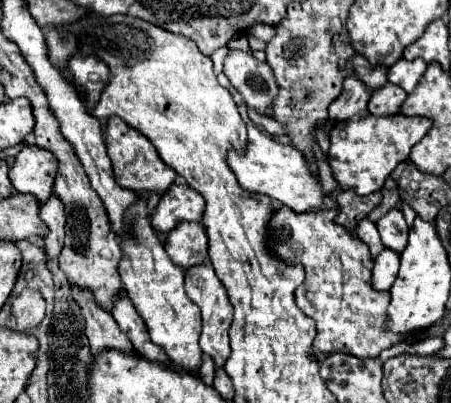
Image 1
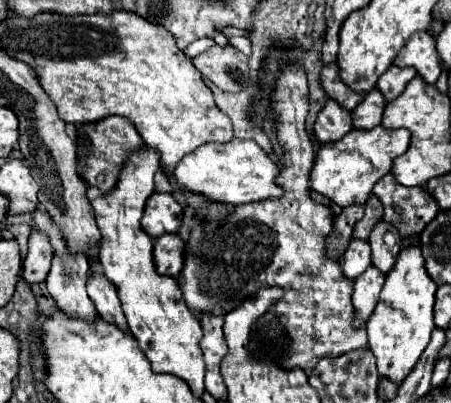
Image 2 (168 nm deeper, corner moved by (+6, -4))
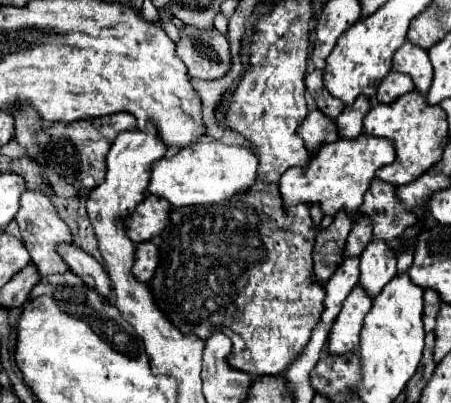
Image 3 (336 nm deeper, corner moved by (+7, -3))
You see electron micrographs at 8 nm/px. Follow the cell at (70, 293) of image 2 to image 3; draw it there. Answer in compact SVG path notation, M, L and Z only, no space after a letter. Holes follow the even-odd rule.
M24 191L20 197L20 211L16 213L16 221L20 227L22 241L32 255L32 263L40 271L40 275L52 275L52 273L64 273L68 271L68 265L62 261L62 257L56 253L58 243L72 243L72 235L68 225L58 217L50 197L46 197L42 191Z

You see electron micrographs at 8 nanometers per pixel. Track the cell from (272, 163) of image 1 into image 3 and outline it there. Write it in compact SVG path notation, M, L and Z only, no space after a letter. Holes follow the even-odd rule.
M204 139L196 141L188 149L178 151L174 157L164 157L150 167L148 193L170 201L172 207L184 205L212 205L226 201L238 191L246 191L252 187L256 179L258 157L240 145L224 145L220 141Z

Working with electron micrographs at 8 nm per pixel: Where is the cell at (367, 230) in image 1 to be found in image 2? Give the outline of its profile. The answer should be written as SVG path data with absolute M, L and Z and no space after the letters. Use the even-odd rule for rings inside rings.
M353 238L345 256L343 256L343 274L347 278L361 276L371 266L371 254L369 254L369 242Z

